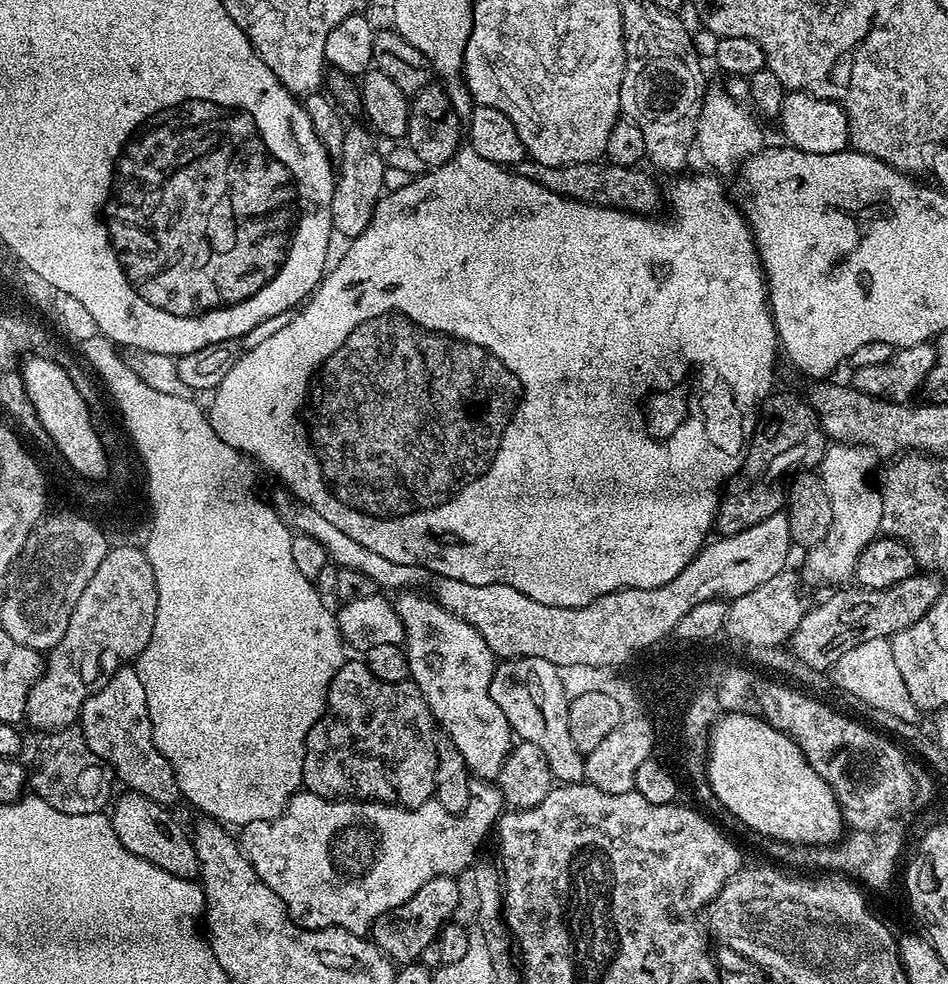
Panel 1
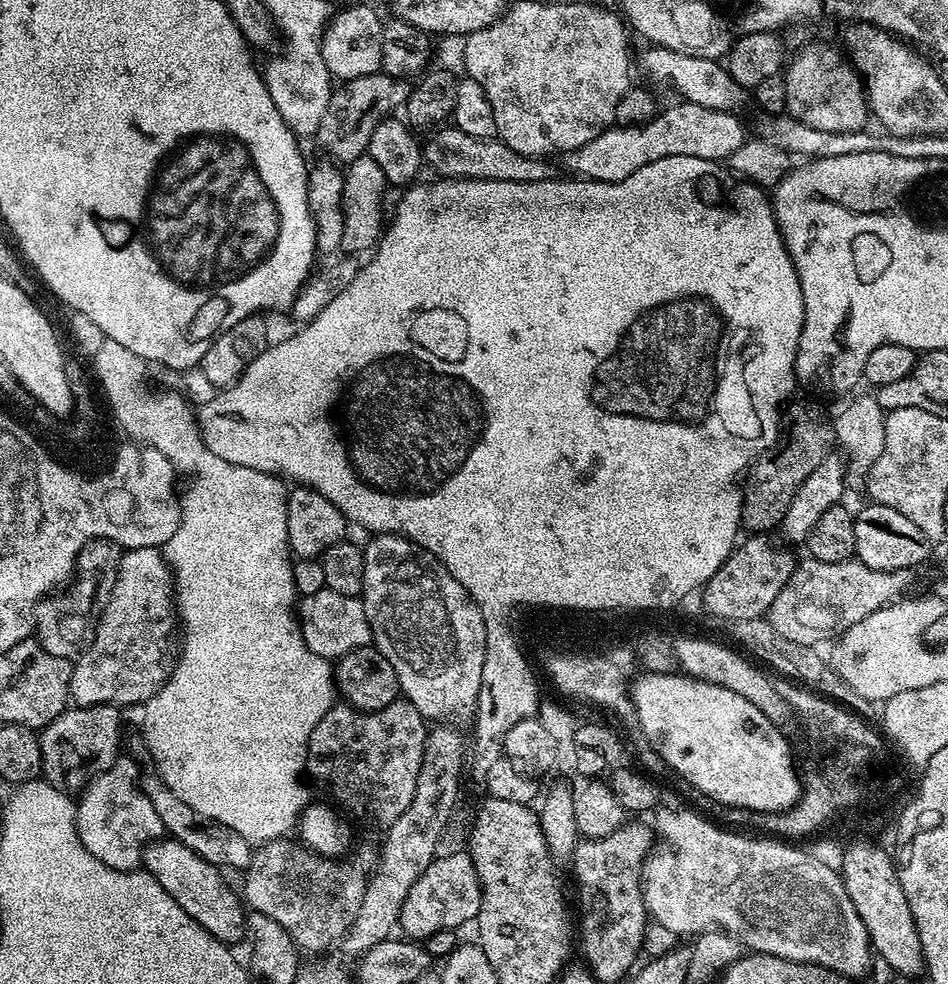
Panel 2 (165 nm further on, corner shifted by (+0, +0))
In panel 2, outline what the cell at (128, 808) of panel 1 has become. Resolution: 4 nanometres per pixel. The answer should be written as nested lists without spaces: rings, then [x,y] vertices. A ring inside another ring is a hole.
[[[171,838],[153,840],[151,844],[145,846],[142,864],[147,872],[162,886],[162,890],[166,890],[166,894],[170,894],[170,898],[174,898],[174,902],[178,902],[178,906],[182,906],[182,910],[186,910],[186,914],[190,914],[190,918],[194,918],[194,922],[198,922],[198,926],[206,929],[211,936],[229,946],[235,945],[235,940],[245,939],[245,905],[242,903],[237,889],[235,892],[224,881],[225,873],[217,865],[206,862],[198,854],[194,854],[194,850],[190,850],[190,846]]]

